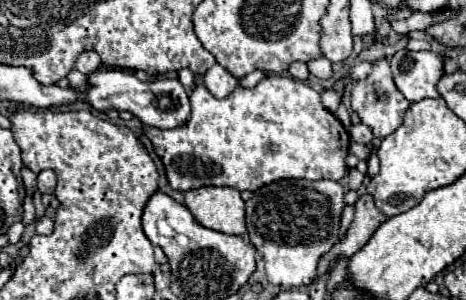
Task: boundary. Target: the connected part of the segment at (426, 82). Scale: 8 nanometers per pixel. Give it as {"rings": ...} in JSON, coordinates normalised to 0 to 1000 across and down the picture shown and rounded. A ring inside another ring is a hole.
{"rings":[[[858,163],[833,203],[845,277],[876,337],[940,323],[936,277],[953,243],[953,217],[936,177]]]}

